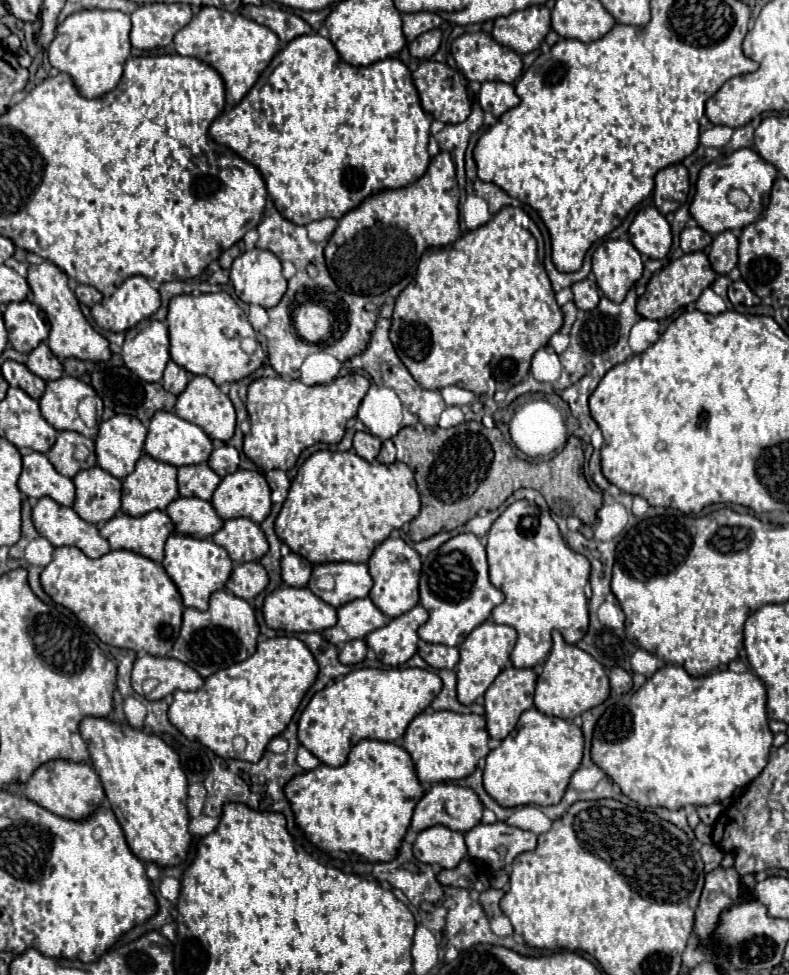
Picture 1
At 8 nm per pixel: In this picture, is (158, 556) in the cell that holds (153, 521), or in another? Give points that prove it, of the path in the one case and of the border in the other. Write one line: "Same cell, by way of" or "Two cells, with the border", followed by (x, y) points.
Same cell, by way of (157, 539)

